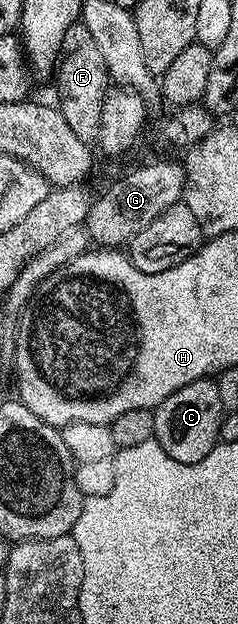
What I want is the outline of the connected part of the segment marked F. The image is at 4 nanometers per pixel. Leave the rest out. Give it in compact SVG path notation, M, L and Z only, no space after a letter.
M78 20L68 27L54 71L55 78L56 94L60 97L58 109L62 116L66 116L66 124L70 124L78 140L95 144L98 140L98 124L102 124L102 104L110 89L110 79L102 51L94 41L94 36L90 36L90 28L86 28L83 21Z

